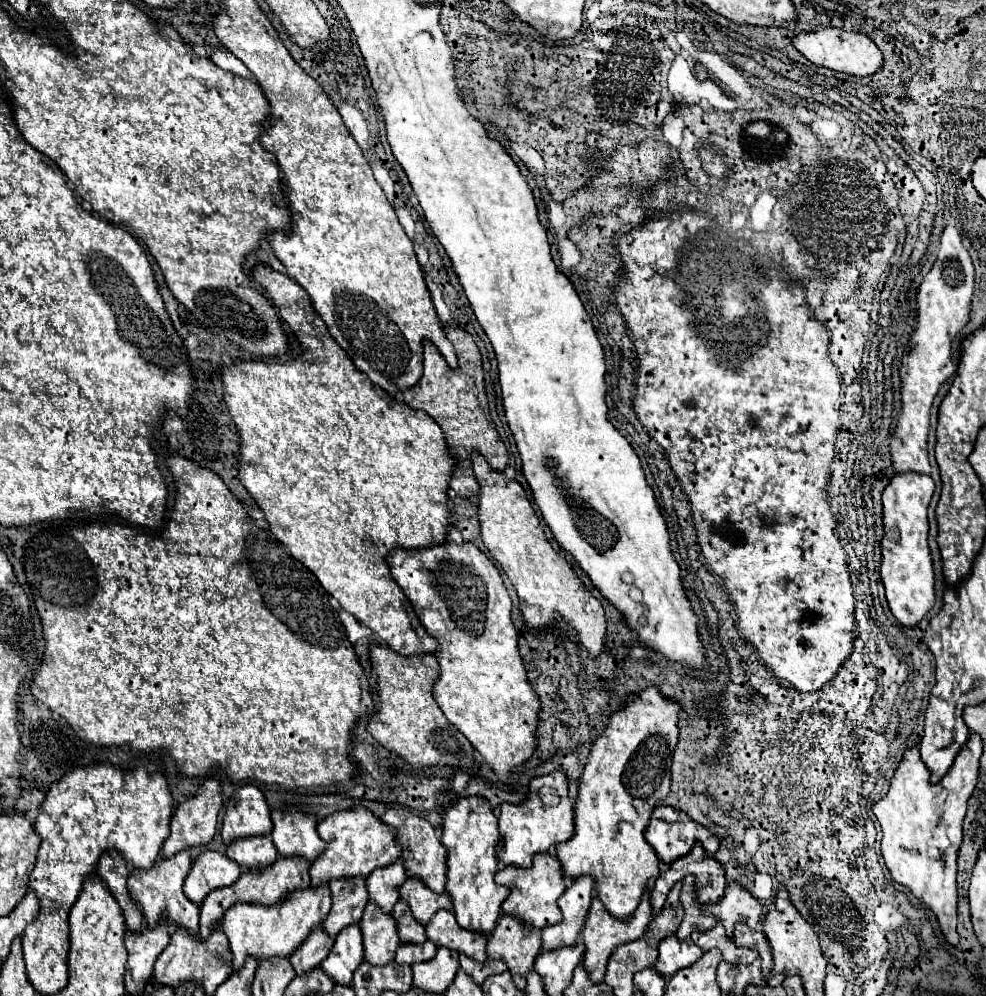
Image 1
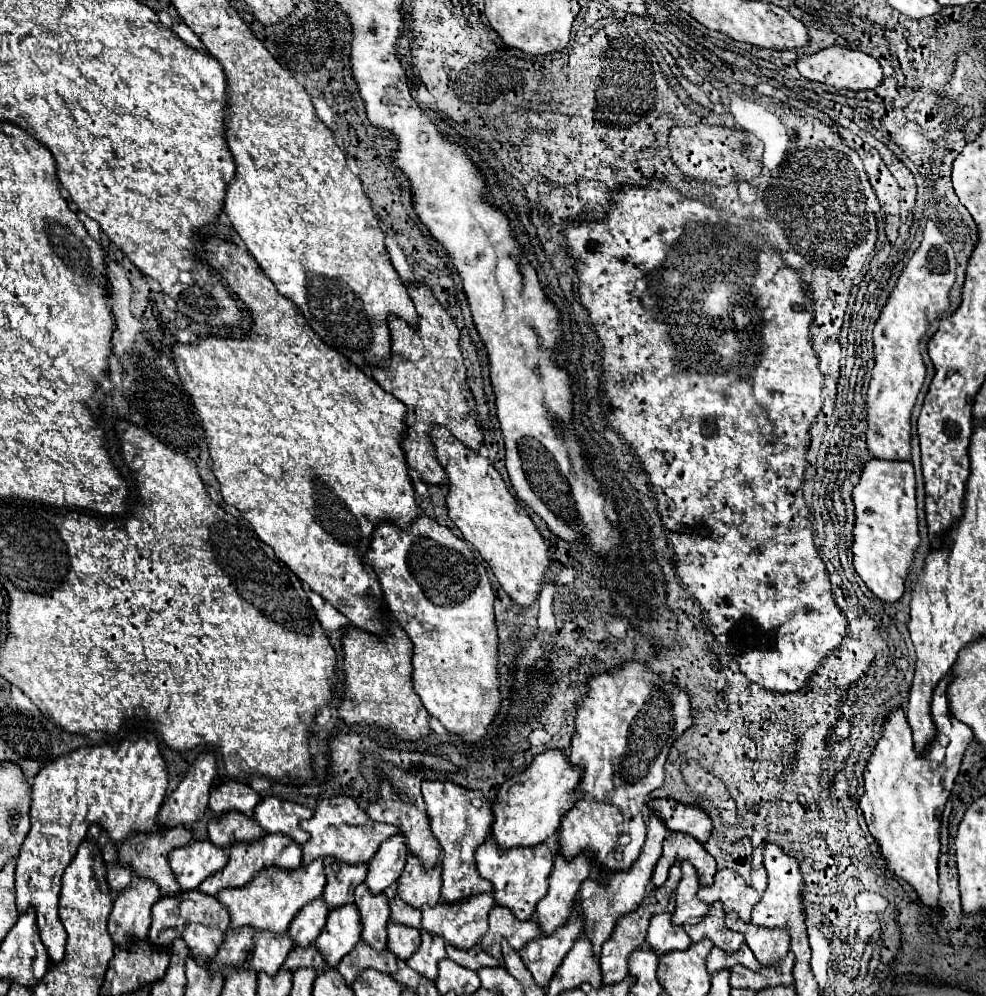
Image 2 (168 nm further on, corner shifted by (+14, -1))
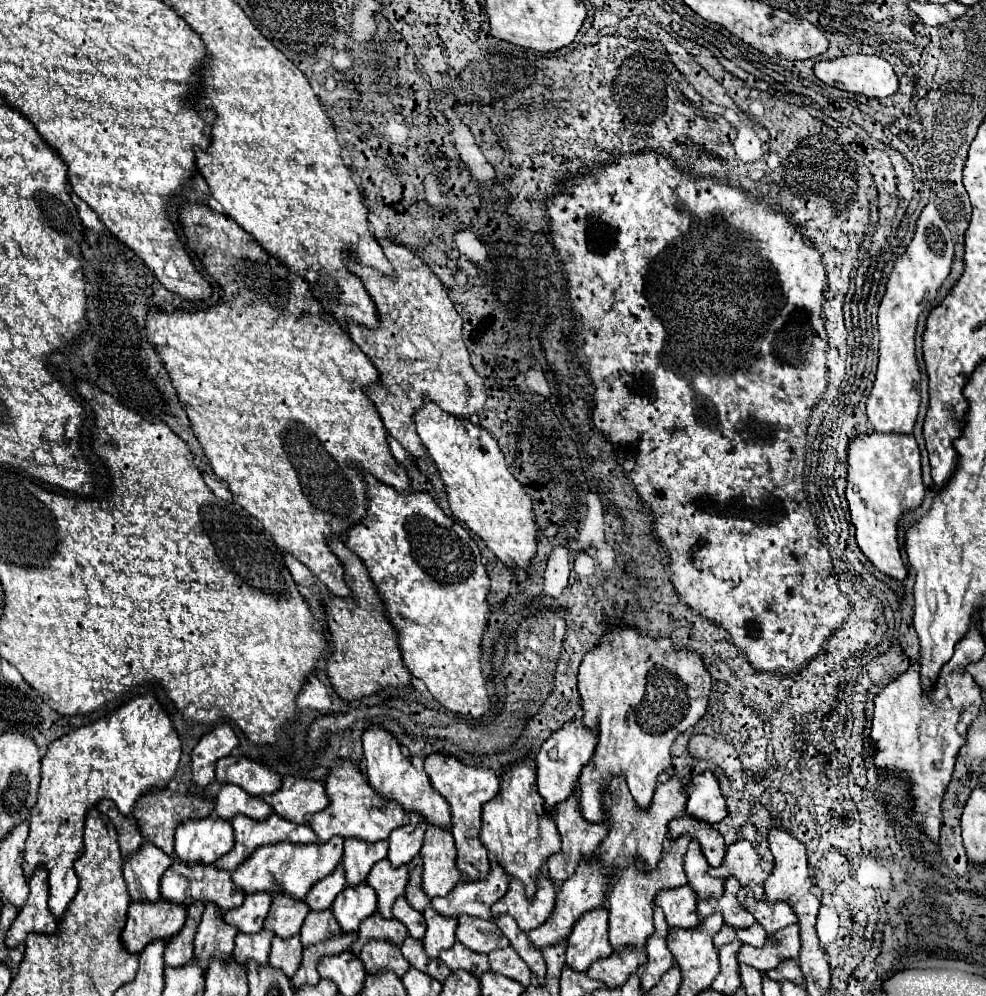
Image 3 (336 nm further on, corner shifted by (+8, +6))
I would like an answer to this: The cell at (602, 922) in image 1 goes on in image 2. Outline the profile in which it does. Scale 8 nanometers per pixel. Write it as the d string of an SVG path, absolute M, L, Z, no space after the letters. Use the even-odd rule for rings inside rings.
M649 813L649 833L647 833L645 845L641 849L641 855L637 857L637 863L633 863L633 867L629 867L629 871L613 871L613 875L609 875L609 883L605 883L605 887L601 887L601 883L597 883L597 867L593 867L591 875L585 879L585 883L581 885L581 891L577 895L577 901L581 903L583 917L585 917L583 935L589 937L593 945L603 945L609 939L609 935L613 933L617 919L621 915L627 915L633 909L637 909L637 905L643 901L643 897L647 895L647 889L651 887L655 863L661 857L661 843L665 841L667 835L669 835L669 829L665 827L665 823L661 823L661 819L655 819L655 815Z

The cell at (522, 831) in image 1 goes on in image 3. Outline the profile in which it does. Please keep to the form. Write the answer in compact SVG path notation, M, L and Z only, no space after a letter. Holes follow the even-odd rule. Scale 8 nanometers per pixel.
M567 722L563 728L553 732L543 742L543 746L535 758L535 764L537 764L535 772L537 772L539 794L545 800L545 806L543 806L545 814L553 814L559 802L563 802L575 794L581 770L591 762L591 758L595 754L595 744L597 744L595 730L589 730L577 722Z

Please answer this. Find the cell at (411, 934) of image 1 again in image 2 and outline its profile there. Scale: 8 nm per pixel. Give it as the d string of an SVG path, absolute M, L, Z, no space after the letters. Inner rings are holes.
M397 883L389 885L385 889L385 895L389 897L389 907L391 907L391 919L395 923L403 923L409 927L421 927L421 911L415 907L409 907L405 901L399 899L397 895Z

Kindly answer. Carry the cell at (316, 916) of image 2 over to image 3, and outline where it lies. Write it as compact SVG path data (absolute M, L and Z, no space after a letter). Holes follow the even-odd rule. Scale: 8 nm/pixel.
M337 868L331 876L323 878L319 884L311 888L311 892L305 896L305 904L313 912L323 912L329 910L333 900L337 898L339 892L343 892L347 882L343 880L343 868Z

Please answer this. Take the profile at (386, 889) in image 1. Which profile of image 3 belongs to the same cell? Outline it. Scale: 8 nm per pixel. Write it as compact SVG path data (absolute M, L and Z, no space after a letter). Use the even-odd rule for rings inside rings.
M409 814L409 824L395 828L395 832L391 832L389 836L389 854L387 860L391 862L393 868L399 868L407 862L411 862L417 854L419 848L423 844L423 834L427 830L427 824L423 824L421 816Z

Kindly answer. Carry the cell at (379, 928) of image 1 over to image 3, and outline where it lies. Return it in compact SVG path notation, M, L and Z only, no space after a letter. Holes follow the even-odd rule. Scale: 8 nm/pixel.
M387 860L377 862L369 876L367 876L367 884L375 890L377 894L377 912L391 920L391 908L395 904L395 900L399 896L403 896L405 892L405 884L407 884L407 868L391 868L391 864L387 864Z

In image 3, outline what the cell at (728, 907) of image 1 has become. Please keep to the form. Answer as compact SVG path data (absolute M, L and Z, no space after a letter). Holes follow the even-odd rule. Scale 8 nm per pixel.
M741 840L727 848L723 864L719 868L709 868L709 876L715 878L737 878L741 888L751 888L755 900L763 898L763 882L771 874L771 864L763 862L751 842Z

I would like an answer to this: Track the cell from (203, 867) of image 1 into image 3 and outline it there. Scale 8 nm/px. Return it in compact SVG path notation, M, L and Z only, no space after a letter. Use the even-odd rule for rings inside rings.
M189 820L175 830L175 854L185 864L213 864L233 848L233 828L225 820Z

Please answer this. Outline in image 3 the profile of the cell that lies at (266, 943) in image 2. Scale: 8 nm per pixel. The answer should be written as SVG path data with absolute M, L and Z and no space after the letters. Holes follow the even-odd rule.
M275 896L263 928L269 930L273 936L287 940L287 938L299 934L307 914L309 912L307 912L305 902L303 904L291 904L291 900L287 900L287 896Z

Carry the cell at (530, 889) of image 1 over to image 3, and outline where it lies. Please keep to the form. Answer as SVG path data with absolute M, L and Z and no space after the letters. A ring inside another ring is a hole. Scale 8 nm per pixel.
M513 764L501 776L501 790L495 800L483 804L483 828L479 836L483 846L489 850L491 860L499 862L511 878L523 882L529 900L537 892L537 878L543 864L561 848L555 822L543 820L543 816L539 816L539 808L543 808L543 800L539 800L539 792L535 788L535 764Z

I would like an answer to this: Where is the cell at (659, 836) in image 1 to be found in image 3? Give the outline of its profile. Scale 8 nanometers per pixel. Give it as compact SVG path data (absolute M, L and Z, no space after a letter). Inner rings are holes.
M711 772L691 778L685 790L687 790L687 808L685 808L687 816L707 824L717 824L727 816L725 798L721 796L719 782Z

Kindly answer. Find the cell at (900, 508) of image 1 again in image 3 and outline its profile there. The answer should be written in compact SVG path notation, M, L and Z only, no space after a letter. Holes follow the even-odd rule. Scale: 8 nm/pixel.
M879 432L855 436L849 448L849 474L845 494L861 552L879 572L903 582L907 578L907 568L901 560L897 524L905 512L917 510L921 506L925 494L915 438L879 436Z

